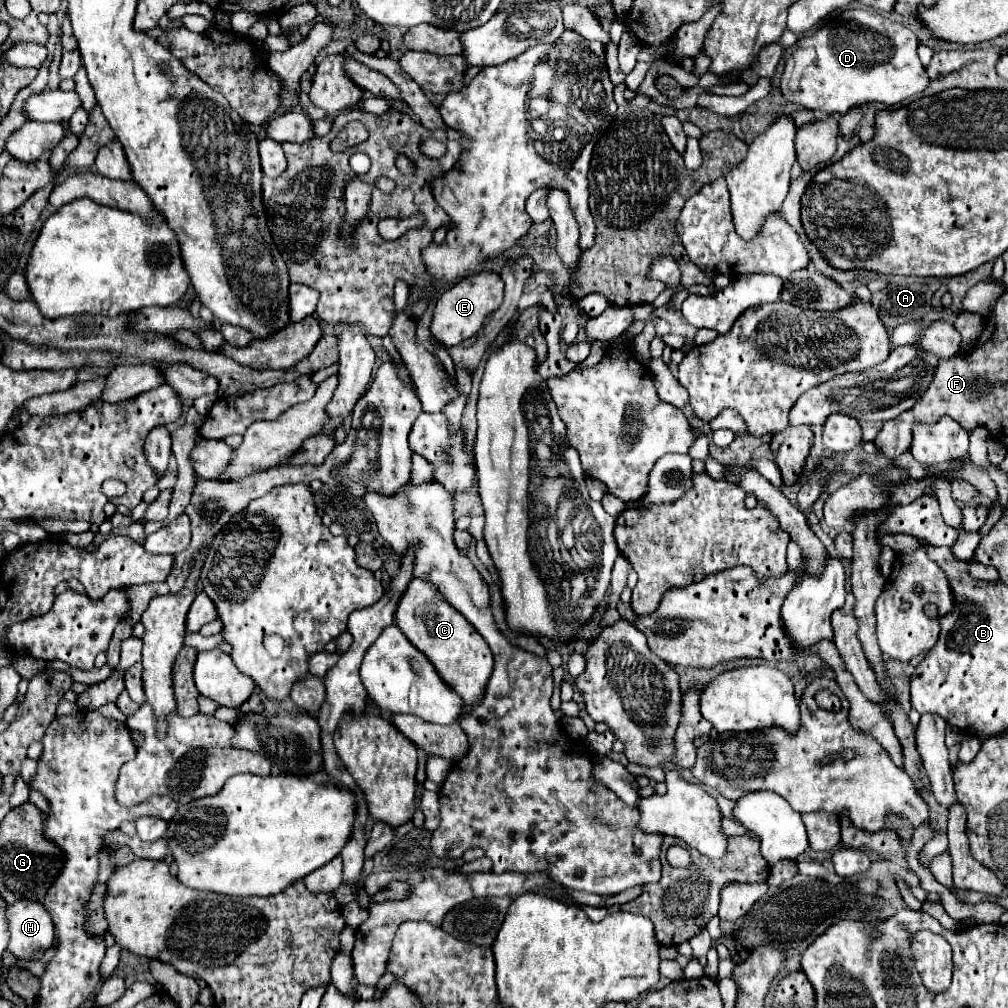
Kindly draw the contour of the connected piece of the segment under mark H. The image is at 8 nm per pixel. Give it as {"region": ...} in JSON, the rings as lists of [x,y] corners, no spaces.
{"region":[[[19,901],[7,907],[7,929],[9,929],[9,945],[17,959],[29,961],[35,953],[47,951],[55,943],[53,921],[47,909],[35,901]]]}

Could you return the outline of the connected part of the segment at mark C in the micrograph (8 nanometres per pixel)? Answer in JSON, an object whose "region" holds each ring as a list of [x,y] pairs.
{"region":[[[413,579],[407,591],[401,595],[399,607],[395,611],[395,623],[407,635],[407,639],[423,651],[447,685],[451,685],[465,701],[465,711],[469,711],[483,697],[485,685],[493,671],[493,655],[485,639],[467,623],[467,619],[447,603],[437,587],[427,579]]]}

